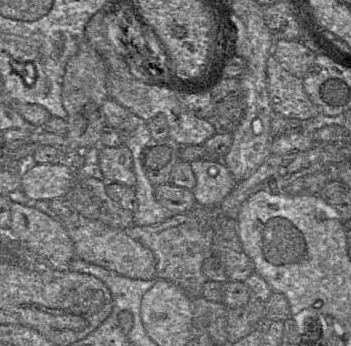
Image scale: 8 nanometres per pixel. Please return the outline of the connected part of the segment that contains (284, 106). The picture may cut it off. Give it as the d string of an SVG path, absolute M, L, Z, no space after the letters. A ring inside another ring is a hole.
M273 54L267 60L267 82L273 112L303 122L319 116L319 109L303 89L302 79L288 71Z

